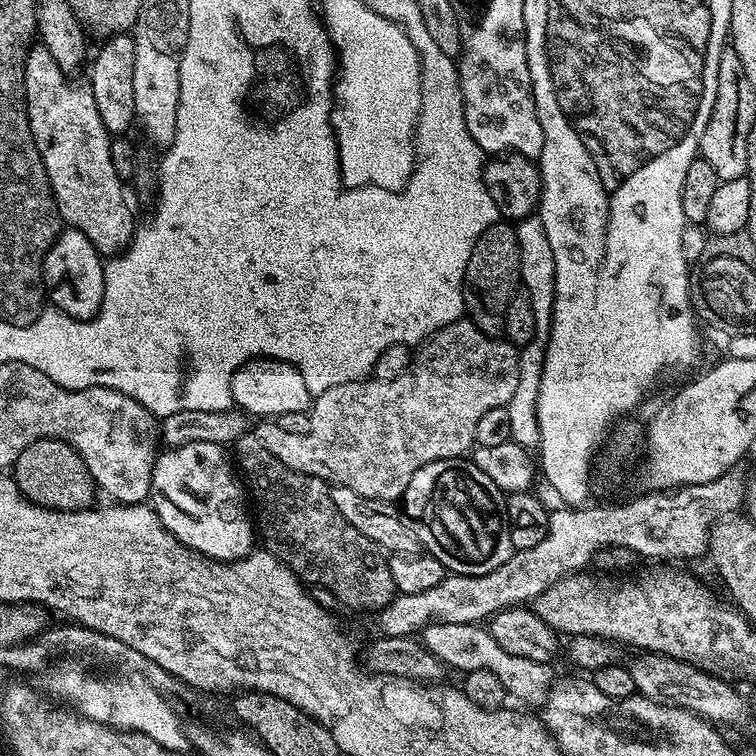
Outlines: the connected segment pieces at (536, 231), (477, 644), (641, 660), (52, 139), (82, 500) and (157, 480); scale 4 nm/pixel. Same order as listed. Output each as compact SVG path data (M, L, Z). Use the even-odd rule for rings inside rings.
M533 214L517 221L516 237L519 244L519 266L521 283L531 302L534 311L534 338L523 345L520 352L520 374L518 387L506 405L510 414L511 441L523 448L532 450L540 443L540 431L537 424L537 398L540 393L541 370L544 363L544 350L552 332L553 304L556 297L554 290L554 258L550 249L549 239L546 238L545 226L538 214Z
M428 624L422 633L426 651L434 654L441 664L460 672L489 672L516 700L543 702L552 690L554 677L551 667L542 662L530 662L530 658L518 658L518 654L506 654L498 642L480 624Z
M647 650L636 654L627 665L636 683L639 695L650 698L659 704L669 704L707 720L709 724L725 726L724 724L740 724L750 716L748 698L742 691L735 688L735 683L703 672L684 660L675 660L669 656L659 656L657 652Z
M34 46L29 50L24 67L24 101L28 107L30 134L44 163L61 221L68 228L77 228L82 234L86 234L101 257L111 258L119 256L128 247L136 234L138 220L132 217L132 212L128 209L128 200L124 197L125 185L114 170L114 162L110 158L113 137L106 126L102 126L102 118L98 118L98 106L94 106L92 89L83 83L75 84L72 80L75 79L62 71L50 50L42 46Z
M35 440L10 469L18 490L32 504L58 512L78 512L81 508L93 507L94 485L84 459L65 440Z
M188 440L183 443L157 455L156 465L152 467L150 507L158 514L162 526L193 552L209 560L241 560L253 551L254 524L233 461L229 453L227 456L224 453L227 451L214 442ZM167 499L176 508L168 508Z

